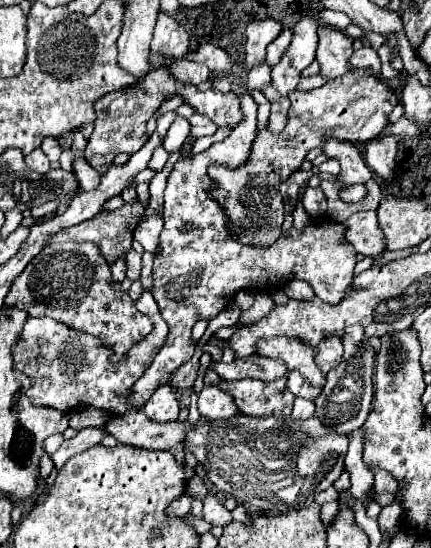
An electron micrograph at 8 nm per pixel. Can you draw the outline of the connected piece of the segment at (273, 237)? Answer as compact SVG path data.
M367 69L349 71L343 77L327 81L319 89L289 91L291 107L287 111L287 125L281 133L271 133L269 127L257 131L247 163L231 169L221 163L209 165L207 173L213 181L209 197L219 203L227 215L227 229L241 237L241 243L251 247L271 245L281 237L283 225L283 197L279 192L281 181L297 171L315 147L321 147L329 137L349 143L367 143L383 133L389 113L399 103L397 95L389 91Z

